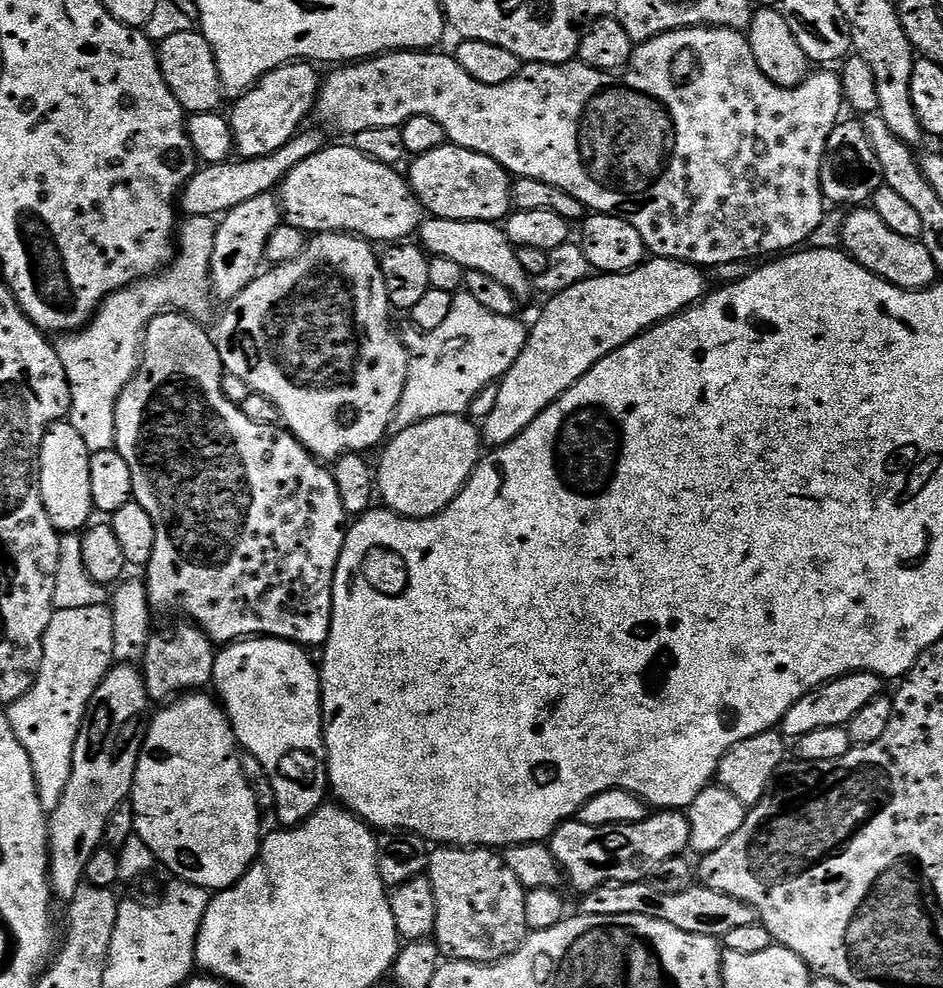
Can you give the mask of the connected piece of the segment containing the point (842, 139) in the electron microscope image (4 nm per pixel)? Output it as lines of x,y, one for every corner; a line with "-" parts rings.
841,119
826,142
826,150
822,158
820,185
824,191
825,201
852,204
848,206
864,206
871,201
872,195
883,184
882,166
878,166
878,154
874,154
874,146
870,146
870,138
866,134
863,123
859,119

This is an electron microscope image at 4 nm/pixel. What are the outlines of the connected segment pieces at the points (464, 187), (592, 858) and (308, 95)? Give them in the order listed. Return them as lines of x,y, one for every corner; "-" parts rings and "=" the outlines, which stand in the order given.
446,142
407,165
406,179
429,217
438,220
486,220
500,222
513,211
513,177
493,156
459,148
=
663,809
633,824
595,828
586,826
579,818
563,821
552,831
550,847
567,883
583,894
603,884
645,881
658,863
681,856
689,849
689,836
687,813
681,809
=
293,62
270,70
257,80
243,96
235,101
230,115
232,143
235,151
243,159
253,160
259,156
269,156
290,142
301,131
303,122
315,109
316,98
320,94
321,73
316,73
317,65
312,62

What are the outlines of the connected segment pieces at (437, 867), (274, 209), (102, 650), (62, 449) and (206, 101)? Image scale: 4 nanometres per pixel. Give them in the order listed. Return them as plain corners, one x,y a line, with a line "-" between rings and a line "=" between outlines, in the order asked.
459,846
433,847
428,858
428,871
426,875
430,886
434,886
434,902
436,903
436,930
434,939
436,945
440,947
441,957
447,958
449,961
465,960
466,962
474,962
475,964
493,964
510,954
514,954
522,946
524,939
530,935
526,926
526,898
524,897
526,890
522,886
522,882
518,882
518,878
514,878
510,866
506,866
503,855
497,854
493,849
462,848
=
271,192
250,198
250,202
242,202
242,206
234,206
234,210
223,213
216,226
214,254
210,261
210,288
217,301
227,302
238,298
238,294
242,294
242,290
256,280
265,263
266,246
281,223
280,202
=
99,604
82,606
82,610
53,611
50,626
46,626
42,666
38,678
32,689
22,698
18,698
18,702
7,705
8,721
16,740
22,742
26,754
30,754
38,786
38,798
45,813
51,814
58,802
62,802
62,794
66,794
66,786
70,783
70,770
74,766
74,746
78,742
82,722
88,716
88,707
98,686
114,667
114,661
114,618
111,607
=
67,422
50,425
47,434
42,438
42,450
40,451
42,502
46,506
46,514
50,514
50,522
61,534
79,533
93,519
91,516
94,516
94,509
92,507
92,495
90,494
91,457
92,452
89,444
82,442
82,434
78,434
78,430
74,430
74,426
=
193,30
182,34
170,34
170,38
159,41
158,55
164,81
170,86
174,98
178,98
185,113
215,112
221,107
220,99
225,99
226,93
220,84
218,62
203,32

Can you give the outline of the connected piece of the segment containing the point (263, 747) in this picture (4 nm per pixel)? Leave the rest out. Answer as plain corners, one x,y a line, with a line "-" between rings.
245,638
223,645
216,653
212,684
215,695
228,714
239,747
254,754
274,786
274,815
286,828
297,828
320,809
330,796
328,755
324,745
324,711
320,705
320,674
305,649
291,640

